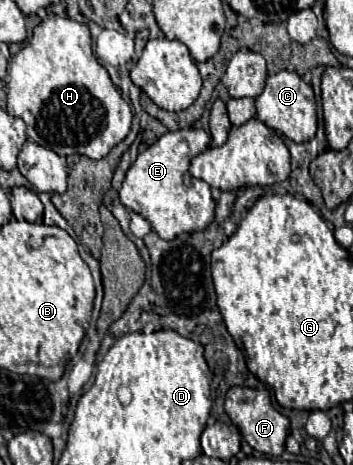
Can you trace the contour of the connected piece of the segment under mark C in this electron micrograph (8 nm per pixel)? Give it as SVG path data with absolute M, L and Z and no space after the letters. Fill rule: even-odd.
M279 71L267 77L263 93L255 99L257 105L257 119L263 121L273 131L289 137L295 143L305 143L315 137L317 131L317 105L311 85L307 85L297 73Z

